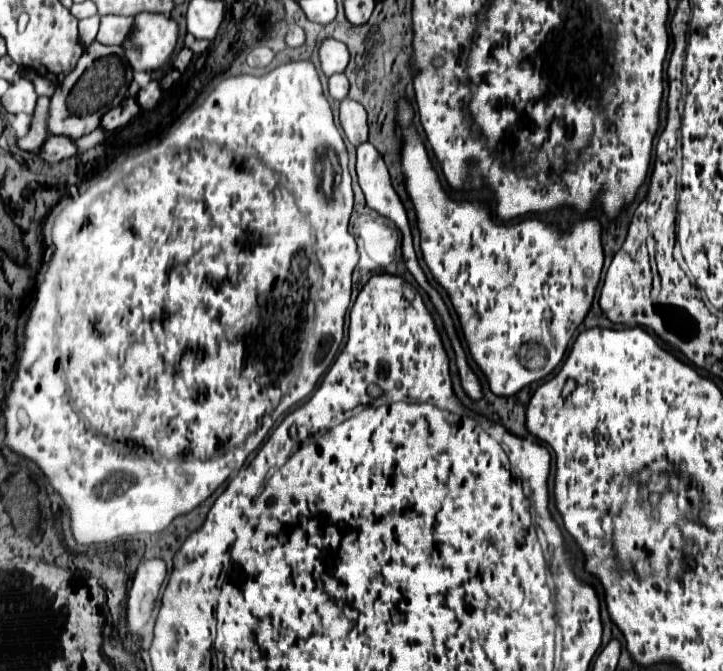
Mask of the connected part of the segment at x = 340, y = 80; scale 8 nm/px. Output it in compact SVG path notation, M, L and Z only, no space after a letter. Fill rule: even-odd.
M333 74L329 78L329 94L331 94L331 98L343 100L343 98L347 98L347 92L349 92L347 76L345 74Z

